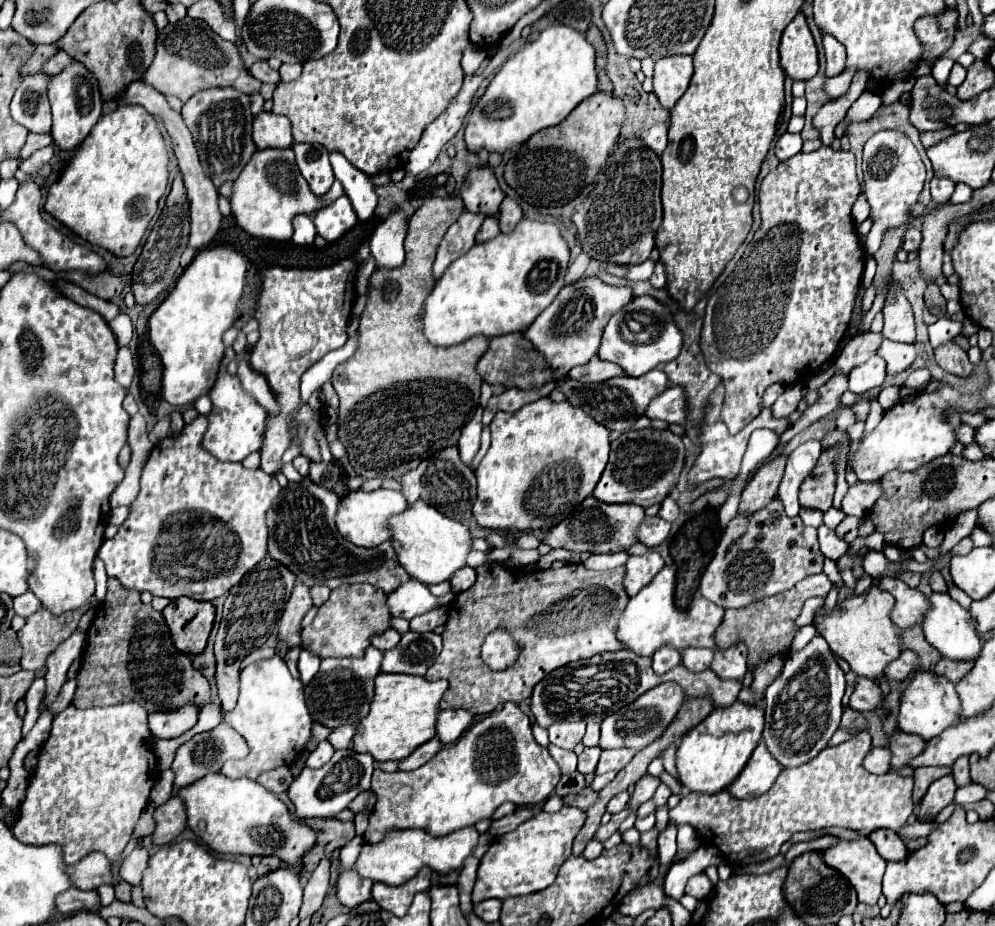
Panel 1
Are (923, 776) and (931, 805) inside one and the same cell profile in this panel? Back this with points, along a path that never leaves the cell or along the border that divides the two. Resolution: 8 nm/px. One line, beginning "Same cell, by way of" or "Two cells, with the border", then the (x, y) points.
Two cells, with the border (919, 804), (926, 791), (928, 791), (928, 787), (932, 786), (932, 783), (946, 775), (952, 774)

